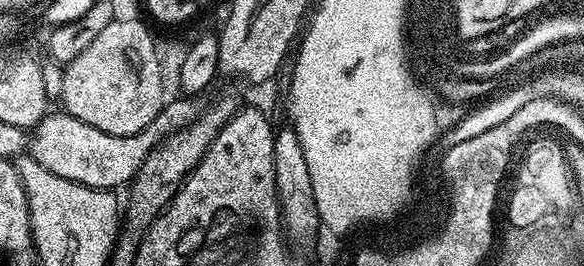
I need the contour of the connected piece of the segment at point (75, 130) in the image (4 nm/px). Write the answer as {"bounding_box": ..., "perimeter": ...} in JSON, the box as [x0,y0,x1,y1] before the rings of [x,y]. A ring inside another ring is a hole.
{"bounding_box":[29,97,196,191],"perimeter":[[[191,97],[178,98],[172,103],[171,100],[164,102],[157,117],[153,117],[153,121],[149,121],[141,133],[133,133],[129,137],[101,133],[101,129],[93,129],[93,125],[85,125],[85,121],[77,121],[77,117],[66,113],[48,113],[33,129],[29,153],[38,163],[45,165],[49,173],[57,173],[57,177],[65,177],[65,181],[99,187],[102,191],[126,188],[145,163],[145,157],[149,157],[163,140],[188,127],[195,119],[196,100]]]}

